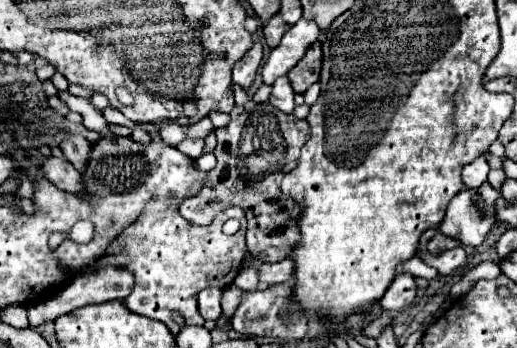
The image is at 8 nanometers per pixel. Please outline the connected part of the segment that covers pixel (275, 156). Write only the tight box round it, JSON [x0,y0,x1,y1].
[180,103,310,263]

